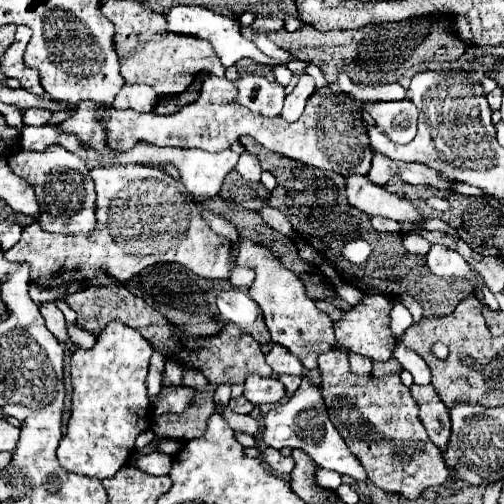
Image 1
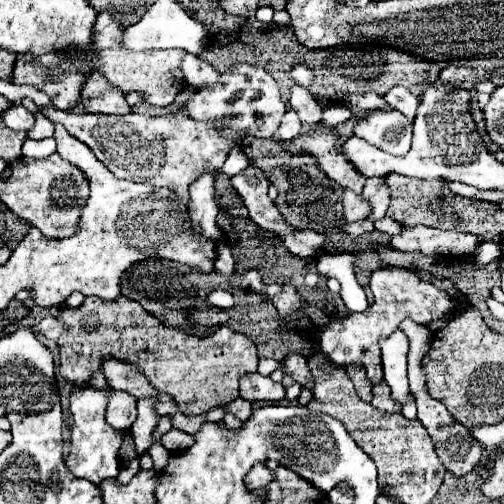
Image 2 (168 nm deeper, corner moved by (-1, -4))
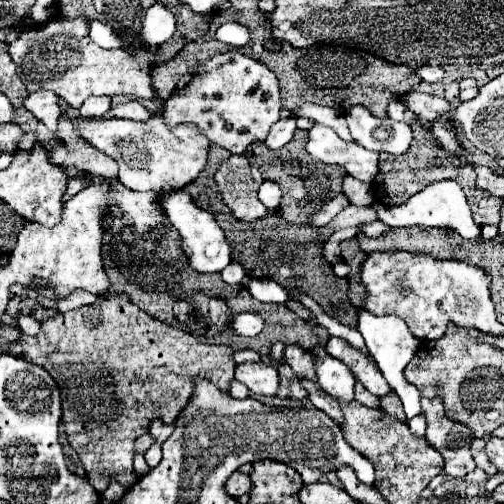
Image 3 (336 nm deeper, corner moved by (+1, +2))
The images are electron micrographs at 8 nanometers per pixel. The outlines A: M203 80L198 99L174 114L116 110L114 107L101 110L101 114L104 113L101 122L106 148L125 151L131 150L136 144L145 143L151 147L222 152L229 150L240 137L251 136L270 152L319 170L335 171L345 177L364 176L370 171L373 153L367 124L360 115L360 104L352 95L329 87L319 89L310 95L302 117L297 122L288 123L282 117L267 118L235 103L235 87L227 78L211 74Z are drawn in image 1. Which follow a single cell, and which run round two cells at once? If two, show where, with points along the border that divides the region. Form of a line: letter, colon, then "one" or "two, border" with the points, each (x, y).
A: one

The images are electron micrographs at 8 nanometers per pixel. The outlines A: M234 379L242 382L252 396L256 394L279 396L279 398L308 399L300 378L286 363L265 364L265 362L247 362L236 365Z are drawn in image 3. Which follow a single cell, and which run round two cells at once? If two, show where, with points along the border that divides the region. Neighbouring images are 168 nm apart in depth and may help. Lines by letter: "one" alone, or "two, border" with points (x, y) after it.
A: two, border (278, 364), (277, 375), (279, 381), (276, 390), (277, 394)

